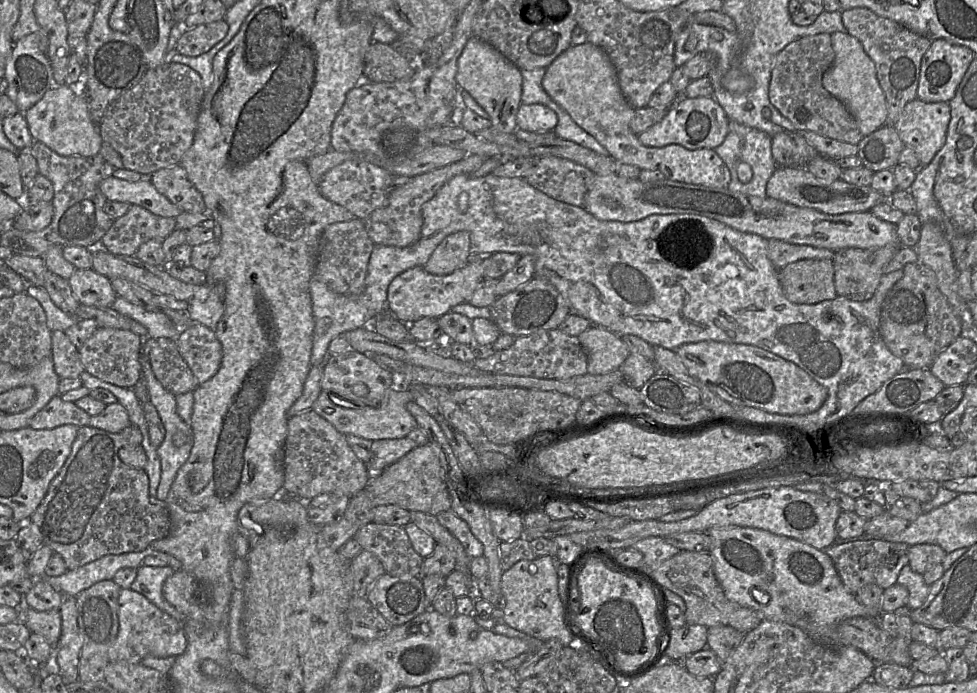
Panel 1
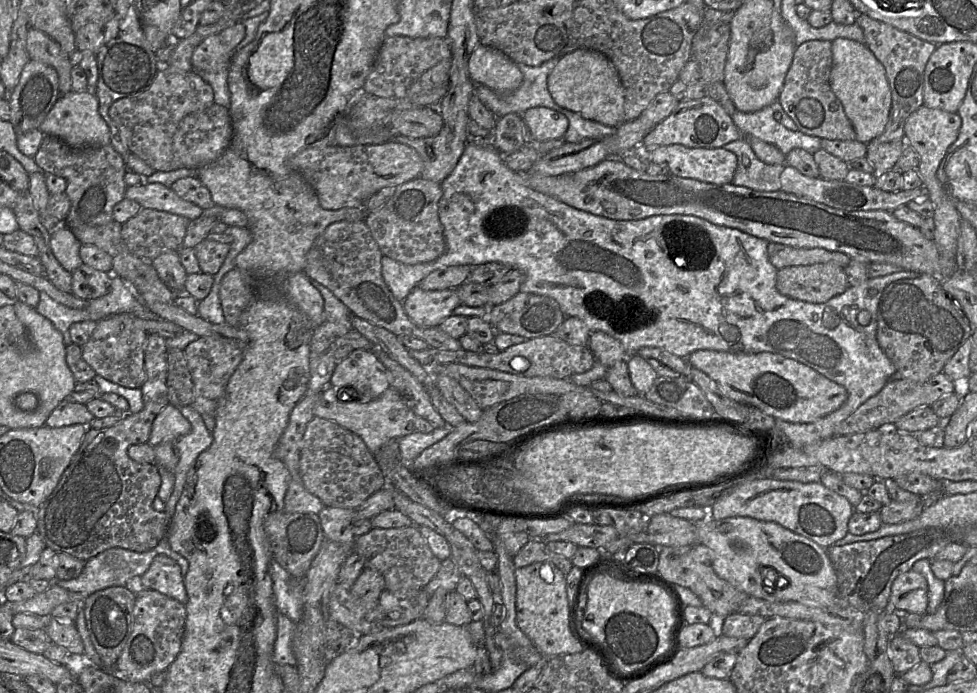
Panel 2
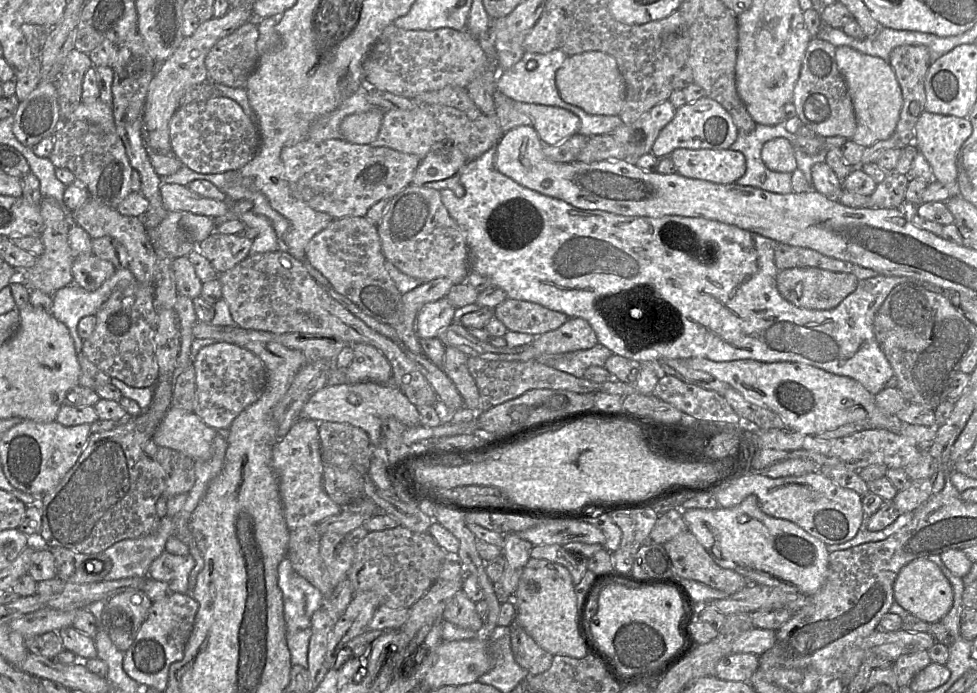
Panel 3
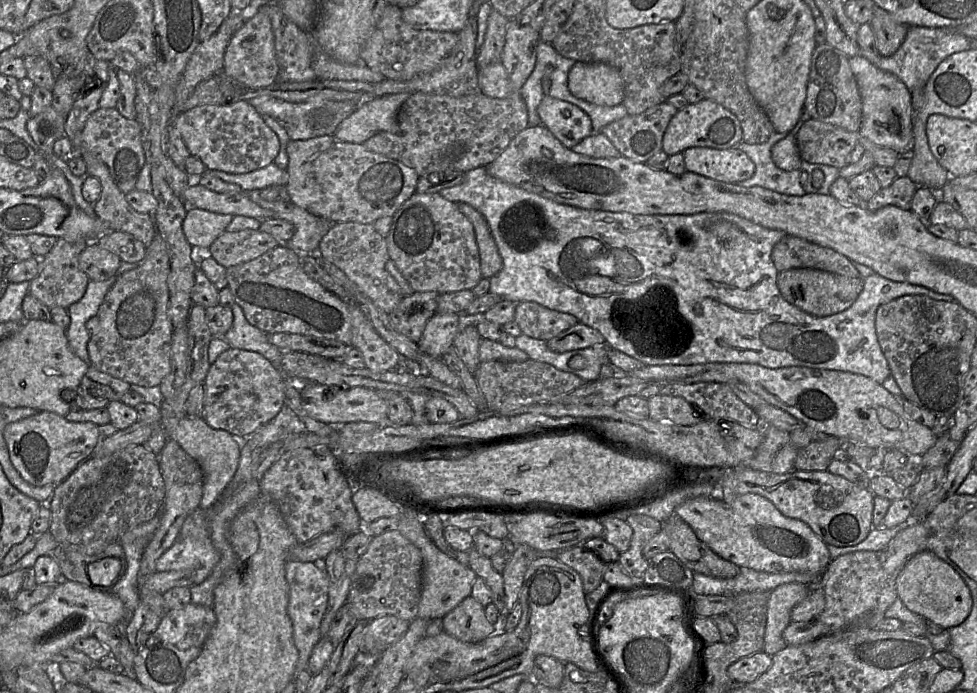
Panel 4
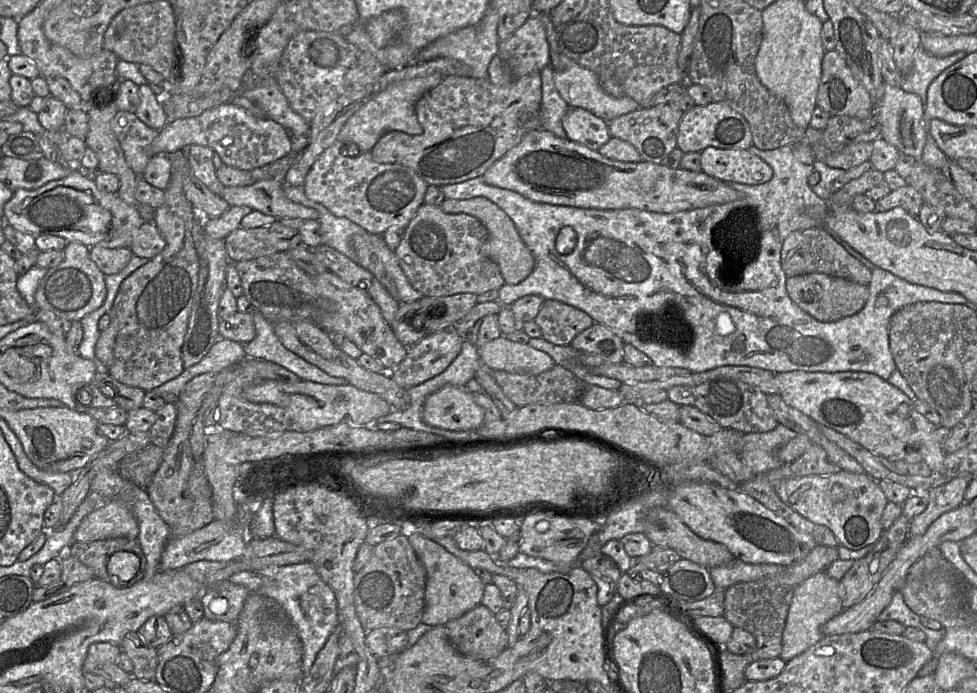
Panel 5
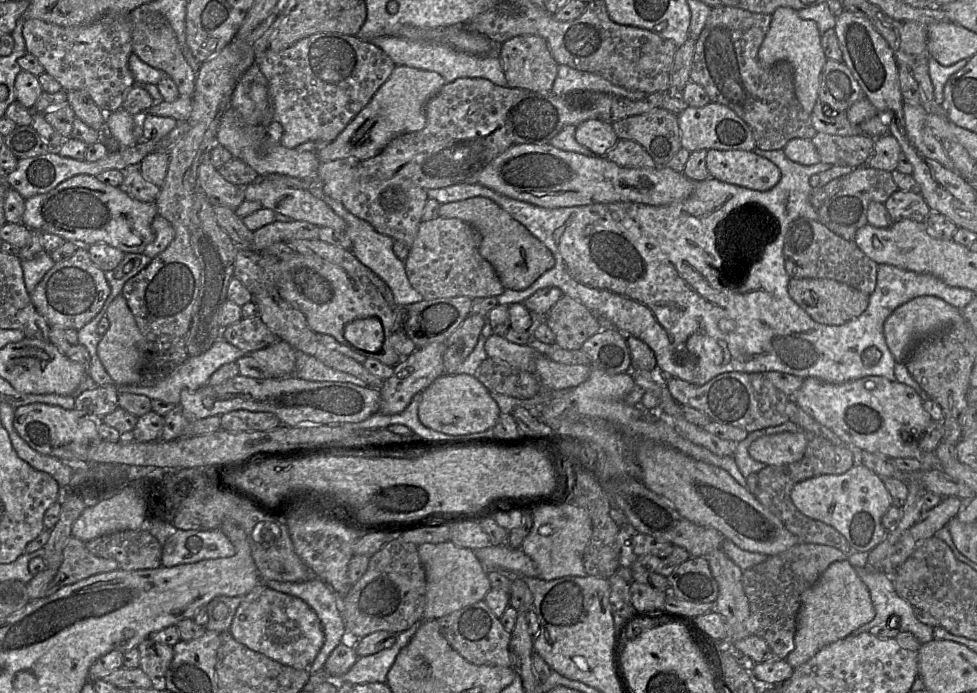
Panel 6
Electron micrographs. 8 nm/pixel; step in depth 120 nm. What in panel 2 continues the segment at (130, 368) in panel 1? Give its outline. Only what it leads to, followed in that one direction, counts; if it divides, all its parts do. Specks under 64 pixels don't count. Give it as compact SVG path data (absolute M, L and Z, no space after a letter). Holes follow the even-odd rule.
M123 312L99 320L89 340L81 347L84 361L97 375L127 388L140 388L146 378L144 348L148 334L135 325L134 318L135 315Z

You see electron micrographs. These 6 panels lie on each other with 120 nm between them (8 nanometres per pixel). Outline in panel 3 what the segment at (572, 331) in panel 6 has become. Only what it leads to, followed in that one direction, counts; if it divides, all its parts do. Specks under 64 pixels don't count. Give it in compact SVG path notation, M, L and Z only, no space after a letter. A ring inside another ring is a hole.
M507 298L494 308L494 318L502 322L509 331L540 336L561 327L569 317L561 312L553 311L539 304Z

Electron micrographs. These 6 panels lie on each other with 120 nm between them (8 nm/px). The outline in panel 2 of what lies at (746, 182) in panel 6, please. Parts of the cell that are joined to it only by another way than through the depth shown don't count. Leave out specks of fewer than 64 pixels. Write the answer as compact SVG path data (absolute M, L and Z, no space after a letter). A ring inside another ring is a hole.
M641 144L635 150L649 163L666 165L669 173L682 178L696 179L705 183L724 185L732 182L737 169L737 156L731 151L721 148L688 148L680 144L646 149Z

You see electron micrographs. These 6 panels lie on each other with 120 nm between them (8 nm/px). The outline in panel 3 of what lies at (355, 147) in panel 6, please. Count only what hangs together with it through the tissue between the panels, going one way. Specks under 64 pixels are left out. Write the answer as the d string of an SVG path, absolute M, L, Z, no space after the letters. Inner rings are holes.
M375 107L347 116L341 123L343 139L353 144L370 144L378 136L383 118L384 111Z

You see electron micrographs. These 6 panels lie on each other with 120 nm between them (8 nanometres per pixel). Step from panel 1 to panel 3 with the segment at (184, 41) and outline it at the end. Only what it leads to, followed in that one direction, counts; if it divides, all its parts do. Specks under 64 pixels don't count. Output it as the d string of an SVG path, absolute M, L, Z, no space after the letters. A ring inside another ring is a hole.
M248 20L219 40L205 59L209 80L235 88L245 88L258 62L258 20Z

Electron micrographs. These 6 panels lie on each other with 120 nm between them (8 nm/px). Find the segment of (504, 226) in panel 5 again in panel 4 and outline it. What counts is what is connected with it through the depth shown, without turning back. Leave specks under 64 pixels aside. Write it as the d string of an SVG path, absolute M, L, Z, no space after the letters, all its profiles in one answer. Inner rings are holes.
M459 203L457 207L473 224L479 250L481 274L483 278L489 279L496 275L503 265L489 226L483 215L470 205Z

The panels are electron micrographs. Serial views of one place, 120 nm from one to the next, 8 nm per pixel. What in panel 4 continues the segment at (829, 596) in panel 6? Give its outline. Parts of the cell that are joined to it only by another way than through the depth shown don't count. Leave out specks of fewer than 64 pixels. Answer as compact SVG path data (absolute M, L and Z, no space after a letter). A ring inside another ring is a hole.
M798 582L786 583L770 591L762 652L773 656L787 646L783 632L791 622L791 612L809 592L808 585Z

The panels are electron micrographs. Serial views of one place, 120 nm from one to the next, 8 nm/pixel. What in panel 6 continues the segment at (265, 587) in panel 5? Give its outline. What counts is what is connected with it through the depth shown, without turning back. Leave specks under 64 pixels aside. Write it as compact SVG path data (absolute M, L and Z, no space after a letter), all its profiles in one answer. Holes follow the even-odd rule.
M319 578L305 582L262 581L271 589L300 598L317 614L324 632L324 644L314 662L308 668L316 672L324 668L332 651L342 642L347 641L343 617L339 611L339 597Z

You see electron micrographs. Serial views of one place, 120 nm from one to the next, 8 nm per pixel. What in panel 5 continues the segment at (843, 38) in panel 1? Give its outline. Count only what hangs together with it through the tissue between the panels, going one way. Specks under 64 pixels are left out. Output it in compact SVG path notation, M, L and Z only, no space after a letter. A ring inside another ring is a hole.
M885 83L882 99L874 104L872 117L881 129L881 138L905 153L919 160L927 140L923 126L924 105L916 94L906 92L899 86Z

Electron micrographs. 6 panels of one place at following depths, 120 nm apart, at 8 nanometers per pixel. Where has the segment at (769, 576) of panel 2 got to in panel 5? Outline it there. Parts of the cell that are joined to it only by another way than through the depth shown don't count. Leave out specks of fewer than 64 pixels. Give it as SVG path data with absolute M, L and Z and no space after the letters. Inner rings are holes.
M686 482L670 489L668 507L699 537L721 543L734 558L750 564L790 565L803 559L816 545L814 538L797 530L753 497L704 482Z

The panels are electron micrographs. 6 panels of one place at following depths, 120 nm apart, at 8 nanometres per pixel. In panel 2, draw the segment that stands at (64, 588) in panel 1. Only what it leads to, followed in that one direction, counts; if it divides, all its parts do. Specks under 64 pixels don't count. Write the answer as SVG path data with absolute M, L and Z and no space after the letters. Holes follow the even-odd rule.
M165 536L154 548L145 552L135 552L121 547L107 549L87 560L81 574L77 578L71 580L55 579L52 581L52 584L57 584L69 591L80 592L86 595L112 586L125 586L132 577L142 576L159 554L173 559L180 566L182 577L186 575L189 566L188 561L171 549Z

